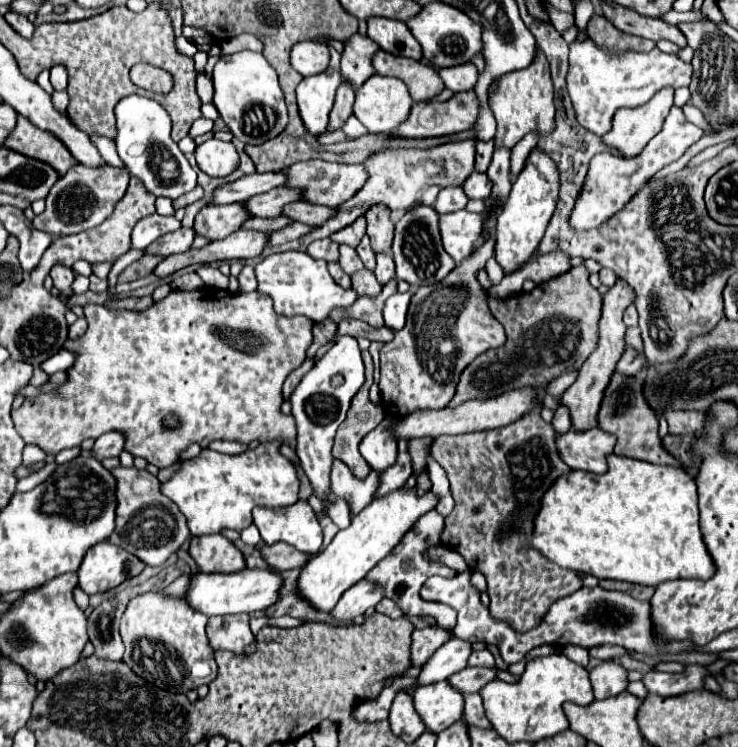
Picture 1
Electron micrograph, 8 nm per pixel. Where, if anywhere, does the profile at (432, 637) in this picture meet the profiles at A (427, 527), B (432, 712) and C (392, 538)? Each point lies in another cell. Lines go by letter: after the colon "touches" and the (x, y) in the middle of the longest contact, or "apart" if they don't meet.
A: touches (442, 627)
B: apart
C: apart

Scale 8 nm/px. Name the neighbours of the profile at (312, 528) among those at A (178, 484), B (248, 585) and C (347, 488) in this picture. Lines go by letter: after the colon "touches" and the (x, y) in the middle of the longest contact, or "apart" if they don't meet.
A: touches (270, 507)
B: apart
C: apart

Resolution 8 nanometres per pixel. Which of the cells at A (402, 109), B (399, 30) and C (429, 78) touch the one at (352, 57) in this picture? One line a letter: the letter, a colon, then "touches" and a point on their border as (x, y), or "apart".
A: touches (364, 81)
B: touches (373, 41)
C: touches (372, 61)

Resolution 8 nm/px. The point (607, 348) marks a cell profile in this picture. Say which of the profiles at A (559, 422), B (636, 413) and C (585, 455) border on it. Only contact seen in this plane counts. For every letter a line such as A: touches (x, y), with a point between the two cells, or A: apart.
A: touches (568, 412)
B: touches (602, 397)
C: touches (584, 430)

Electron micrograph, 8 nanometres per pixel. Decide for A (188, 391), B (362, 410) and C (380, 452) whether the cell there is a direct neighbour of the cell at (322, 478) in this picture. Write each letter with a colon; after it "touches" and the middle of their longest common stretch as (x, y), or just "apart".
A: touches (295, 429)
B: touches (349, 404)
C: apart

